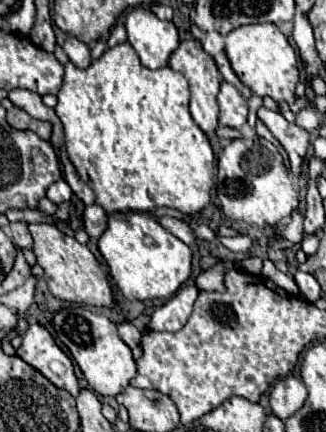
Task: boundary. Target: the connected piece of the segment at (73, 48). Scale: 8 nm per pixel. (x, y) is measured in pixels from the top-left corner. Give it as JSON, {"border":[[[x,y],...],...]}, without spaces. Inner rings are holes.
{"border":[[[69,36],[63,44],[65,54],[69,56],[69,60],[77,66],[77,68],[89,68],[91,64],[91,56],[89,56],[89,48],[85,42],[77,40],[75,36]]]}

